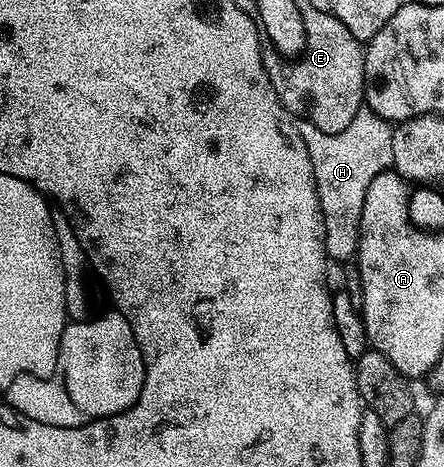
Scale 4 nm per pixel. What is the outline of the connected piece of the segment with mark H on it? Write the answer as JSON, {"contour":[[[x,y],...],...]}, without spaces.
{"contour":[[[370,107],[359,108],[357,117],[341,129],[341,133],[325,133],[307,119],[295,123],[305,149],[309,149],[309,161],[313,165],[313,177],[317,185],[317,197],[325,221],[325,249],[328,260],[346,264],[356,258],[359,249],[359,226],[365,209],[365,192],[373,177],[392,170],[393,127],[387,120],[377,117]]]}

